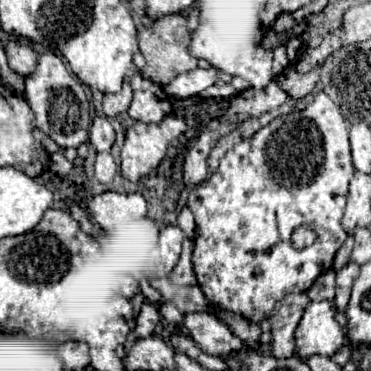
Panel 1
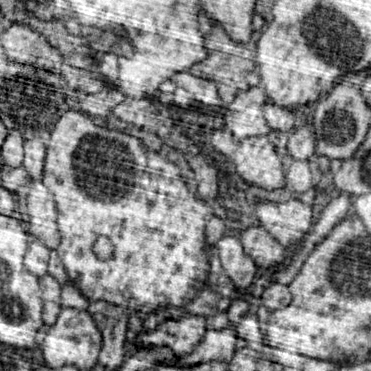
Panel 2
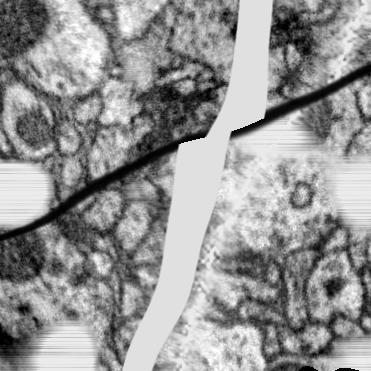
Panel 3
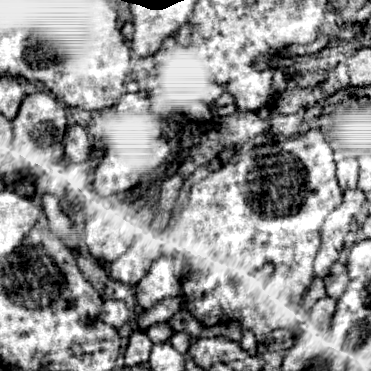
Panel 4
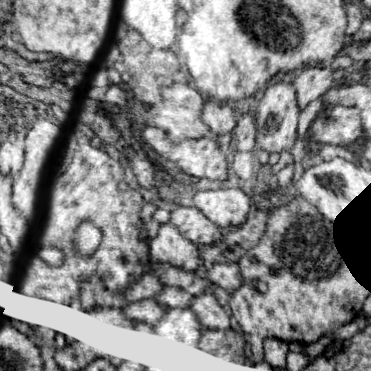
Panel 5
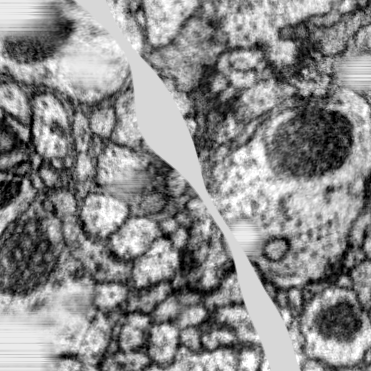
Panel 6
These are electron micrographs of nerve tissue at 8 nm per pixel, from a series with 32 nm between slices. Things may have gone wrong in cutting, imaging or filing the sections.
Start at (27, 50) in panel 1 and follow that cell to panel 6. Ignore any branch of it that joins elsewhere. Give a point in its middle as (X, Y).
(11, 97)

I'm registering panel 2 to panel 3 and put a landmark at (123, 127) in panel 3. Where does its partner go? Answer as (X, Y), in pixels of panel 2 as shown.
(242, 140)

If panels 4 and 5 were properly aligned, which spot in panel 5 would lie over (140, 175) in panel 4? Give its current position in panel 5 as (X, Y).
(177, 161)

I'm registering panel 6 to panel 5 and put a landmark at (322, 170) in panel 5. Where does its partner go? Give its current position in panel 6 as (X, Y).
(10, 180)

